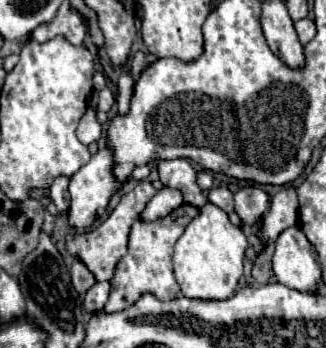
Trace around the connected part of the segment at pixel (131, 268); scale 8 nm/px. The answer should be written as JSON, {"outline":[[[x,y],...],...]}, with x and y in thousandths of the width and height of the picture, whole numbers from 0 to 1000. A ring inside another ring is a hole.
{"outline":[[[552,598],[497,632],[472,632],[460,644],[423,632],[405,649],[393,730],[362,753],[350,799],[337,805],[344,833],[337,833],[337,856],[319,879],[325,897],[368,897],[368,891],[399,885],[442,839],[460,839],[491,862],[528,862],[546,851],[552,822],[546,822],[534,776],[528,776],[528,713],[534,713],[540,690],[558,678],[558,667],[571,655],[571,632],[540,609],[552,609]]]}

